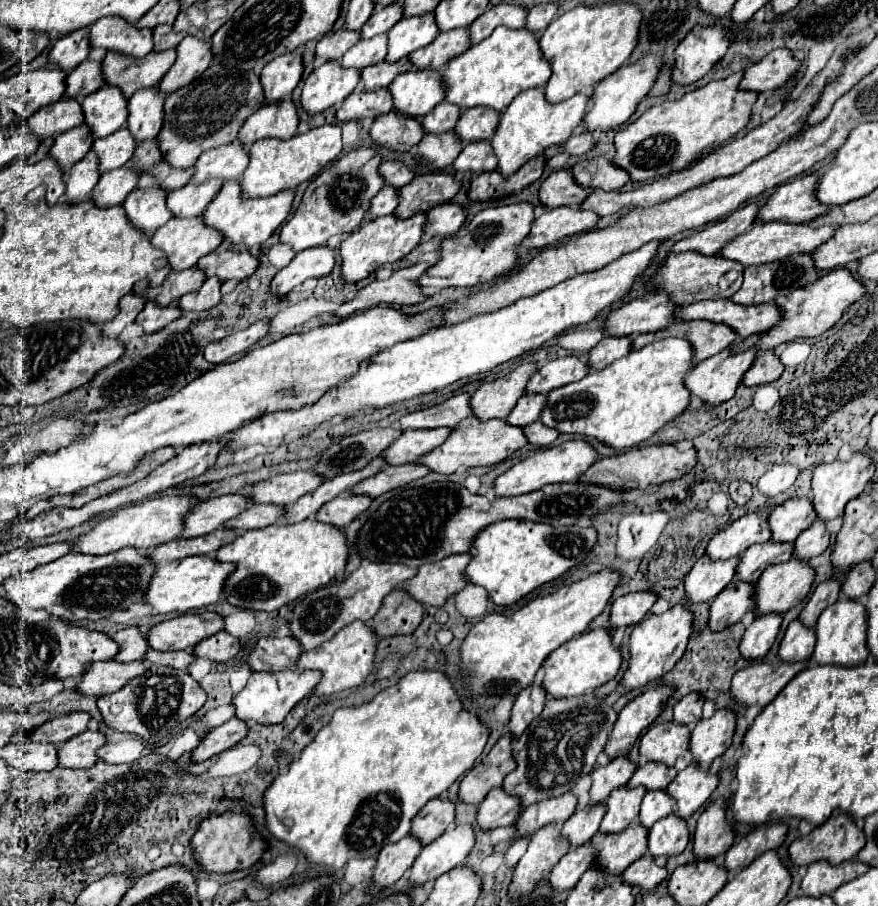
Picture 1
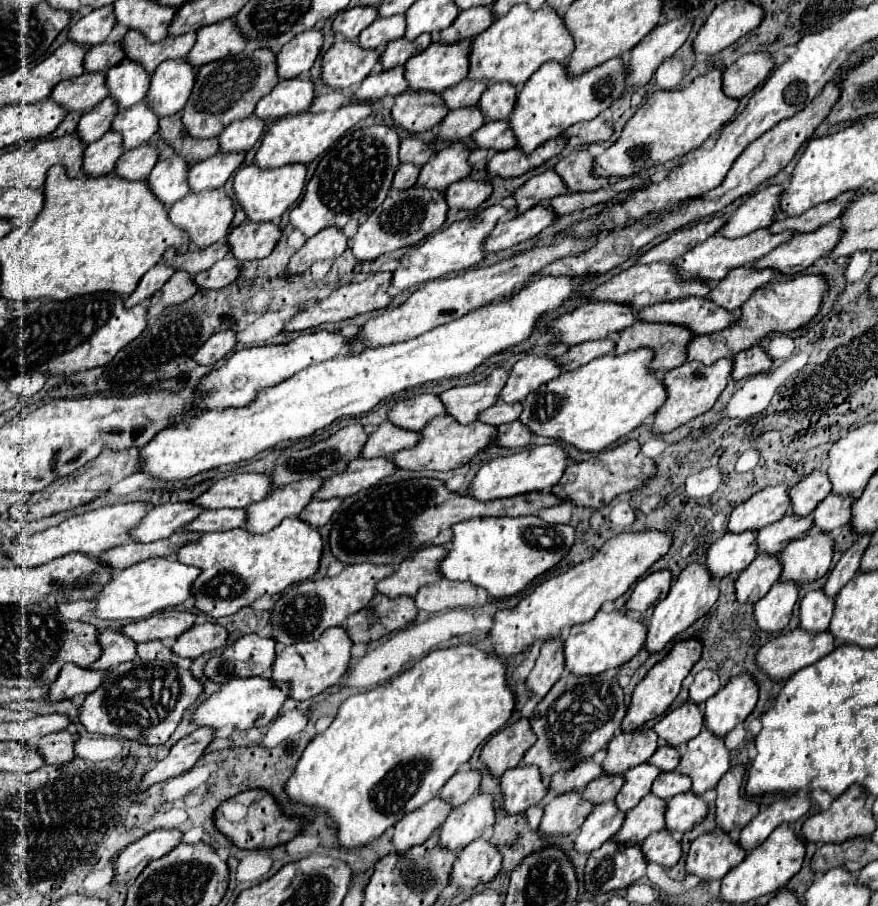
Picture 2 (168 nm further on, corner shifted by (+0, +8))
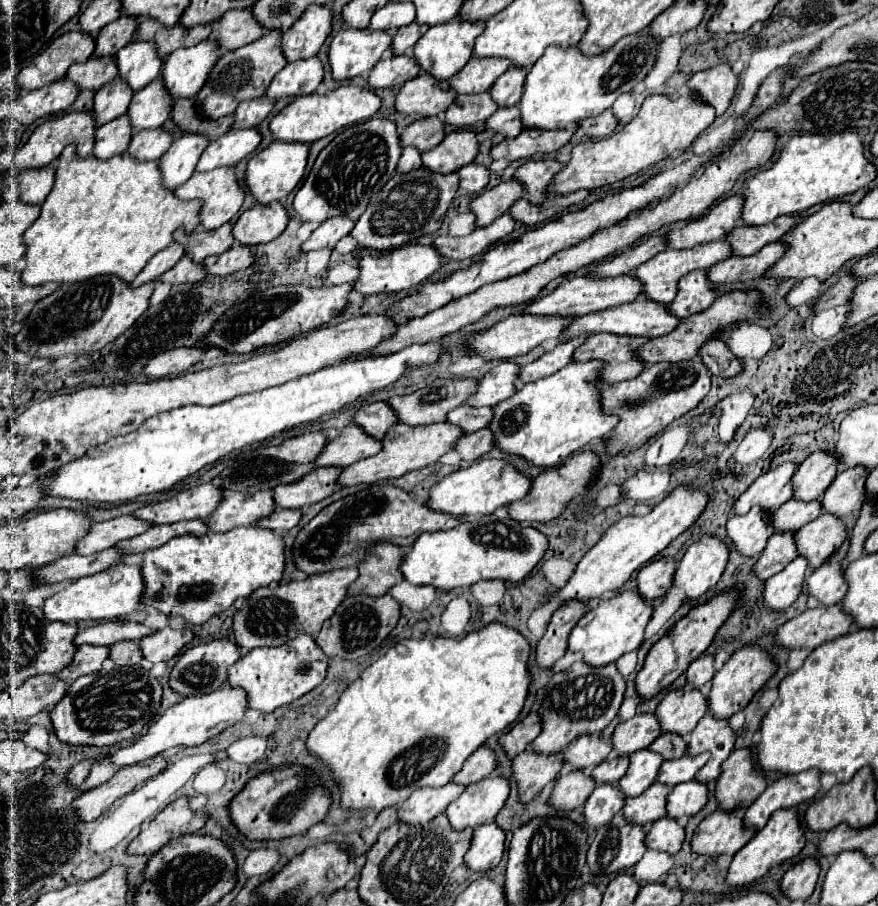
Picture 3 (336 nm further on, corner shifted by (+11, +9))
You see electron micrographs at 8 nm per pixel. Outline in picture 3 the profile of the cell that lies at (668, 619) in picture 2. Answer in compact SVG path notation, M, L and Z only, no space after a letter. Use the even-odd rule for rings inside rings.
M703 537L685 551L673 577L673 587L685 591L683 603L705 595L719 581L727 557L729 551L725 543L711 537Z

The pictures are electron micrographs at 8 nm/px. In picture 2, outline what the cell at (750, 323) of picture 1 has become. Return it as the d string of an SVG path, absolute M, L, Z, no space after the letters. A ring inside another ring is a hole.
M680 298L672 302L654 304L638 312L642 322L664 322L688 328L692 334L712 334L724 330L734 322L734 314L712 306L708 298Z

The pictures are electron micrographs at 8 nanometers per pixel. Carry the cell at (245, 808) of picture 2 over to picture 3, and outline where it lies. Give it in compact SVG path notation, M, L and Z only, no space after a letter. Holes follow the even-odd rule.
M285 767L253 777L229 803L229 817L247 839L269 841L303 835L309 827L325 819L329 805L331 797L325 793L321 783L315 783L315 779L299 767Z

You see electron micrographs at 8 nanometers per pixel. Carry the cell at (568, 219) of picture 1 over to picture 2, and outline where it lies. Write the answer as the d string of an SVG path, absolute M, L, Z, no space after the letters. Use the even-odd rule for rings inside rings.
M532 206L524 214L518 214L508 222L496 224L494 230L484 240L484 252L490 254L504 248L512 248L524 240L538 236L544 228L552 226L556 220L558 216L546 206Z

